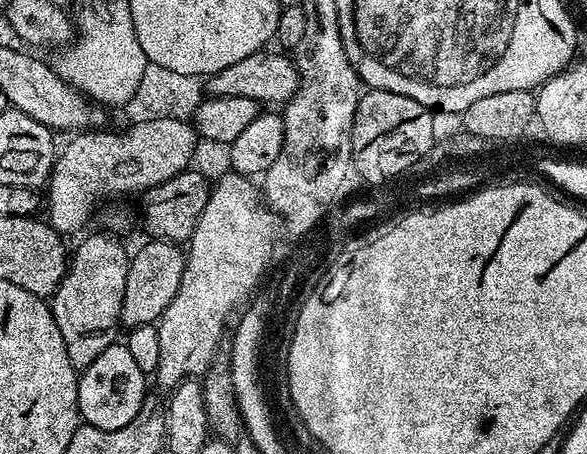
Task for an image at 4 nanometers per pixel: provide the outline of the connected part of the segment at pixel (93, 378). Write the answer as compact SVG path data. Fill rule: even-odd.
M116 342L111 344L88 368L78 373L79 377L79 414L86 423L97 426L101 430L117 430L133 418L137 418L143 411L143 401L148 399L148 377L129 354L126 343Z

